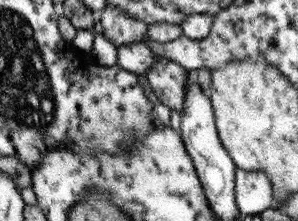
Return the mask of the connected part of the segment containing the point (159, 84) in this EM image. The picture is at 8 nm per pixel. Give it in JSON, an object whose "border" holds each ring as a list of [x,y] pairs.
{"border":[[[156,55],[156,63],[146,73],[151,88],[159,101],[170,110],[185,111],[186,85],[190,71],[166,57]]]}

